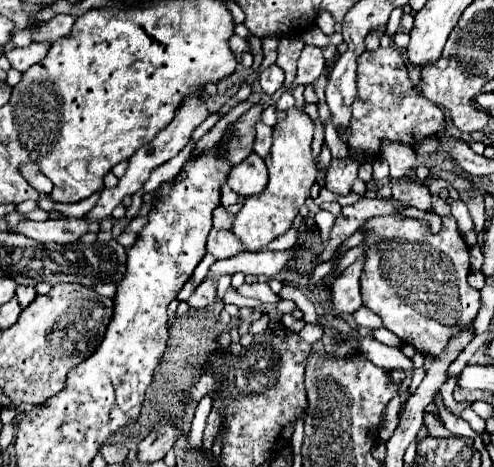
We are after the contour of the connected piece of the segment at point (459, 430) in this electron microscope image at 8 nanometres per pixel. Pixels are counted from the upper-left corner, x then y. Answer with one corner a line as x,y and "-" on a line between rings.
437,393
434,398
434,403
437,406
444,426
450,430
455,436
473,438
473,429
463,419
449,414
440,393

